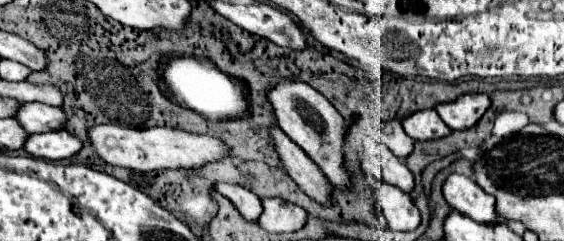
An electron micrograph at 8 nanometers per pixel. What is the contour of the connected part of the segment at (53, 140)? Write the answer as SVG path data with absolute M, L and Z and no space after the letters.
M54 130L44 134L30 134L24 142L24 150L30 156L58 162L64 158L74 156L82 148L80 140L74 134L68 134L66 130Z

